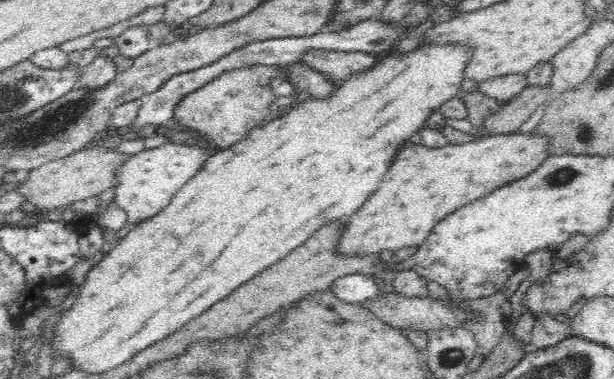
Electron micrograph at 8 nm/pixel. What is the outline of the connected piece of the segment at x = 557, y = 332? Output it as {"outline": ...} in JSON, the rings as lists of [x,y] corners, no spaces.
{"outline":[[[548,312],[535,316],[535,324],[532,330],[530,349],[544,349],[560,343],[571,335],[570,326],[554,318],[554,314]]]}

